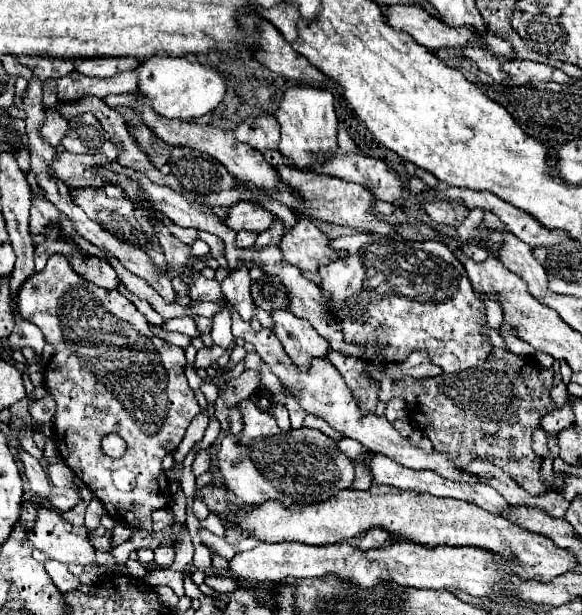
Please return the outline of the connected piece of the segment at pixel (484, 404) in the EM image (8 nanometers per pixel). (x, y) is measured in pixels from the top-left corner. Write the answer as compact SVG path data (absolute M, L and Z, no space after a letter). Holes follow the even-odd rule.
M493 347L489 357L481 367L473 367L471 371L459 371L455 375L441 373L439 377L427 377L427 379L411 379L405 377L401 381L391 381L379 373L379 363L369 363L369 373L379 379L381 401L389 401L391 397L401 397L407 401L409 411L419 411L421 415L413 415L413 423L431 439L433 447L439 451L447 451L455 455L455 461L459 465L469 465L475 459L491 461L499 469L507 471L519 487L523 487L529 495L543 495L547 493L547 487L541 479L541 457L533 451L533 433L541 429L541 421L549 411L559 409L551 399L551 387L553 387L553 369L541 367L535 357L519 357L515 353L509 353L507 349ZM485 435L493 435L495 443L491 445Z

